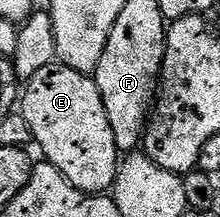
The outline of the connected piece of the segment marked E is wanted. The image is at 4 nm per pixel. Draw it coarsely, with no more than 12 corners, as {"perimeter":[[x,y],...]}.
{"perimeter":[[65,64],[21,91],[31,139],[76,188],[113,187],[101,90]]}

